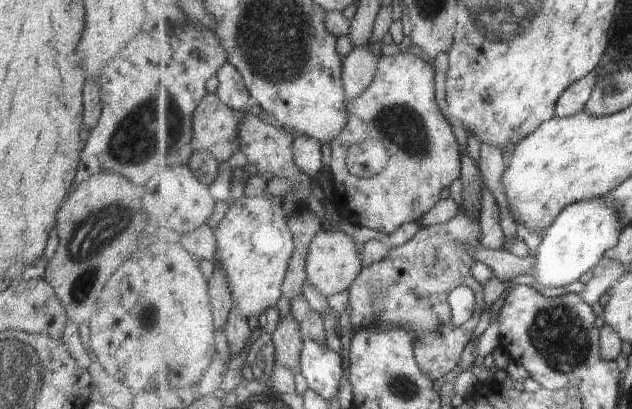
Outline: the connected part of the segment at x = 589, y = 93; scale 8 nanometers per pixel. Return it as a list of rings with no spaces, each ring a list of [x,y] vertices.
[[[596,72],[589,73],[587,77],[583,77],[581,81],[577,81],[571,85],[569,89],[562,95],[562,99],[558,103],[557,116],[571,117],[577,113],[584,112],[595,93],[598,84],[599,75]]]

